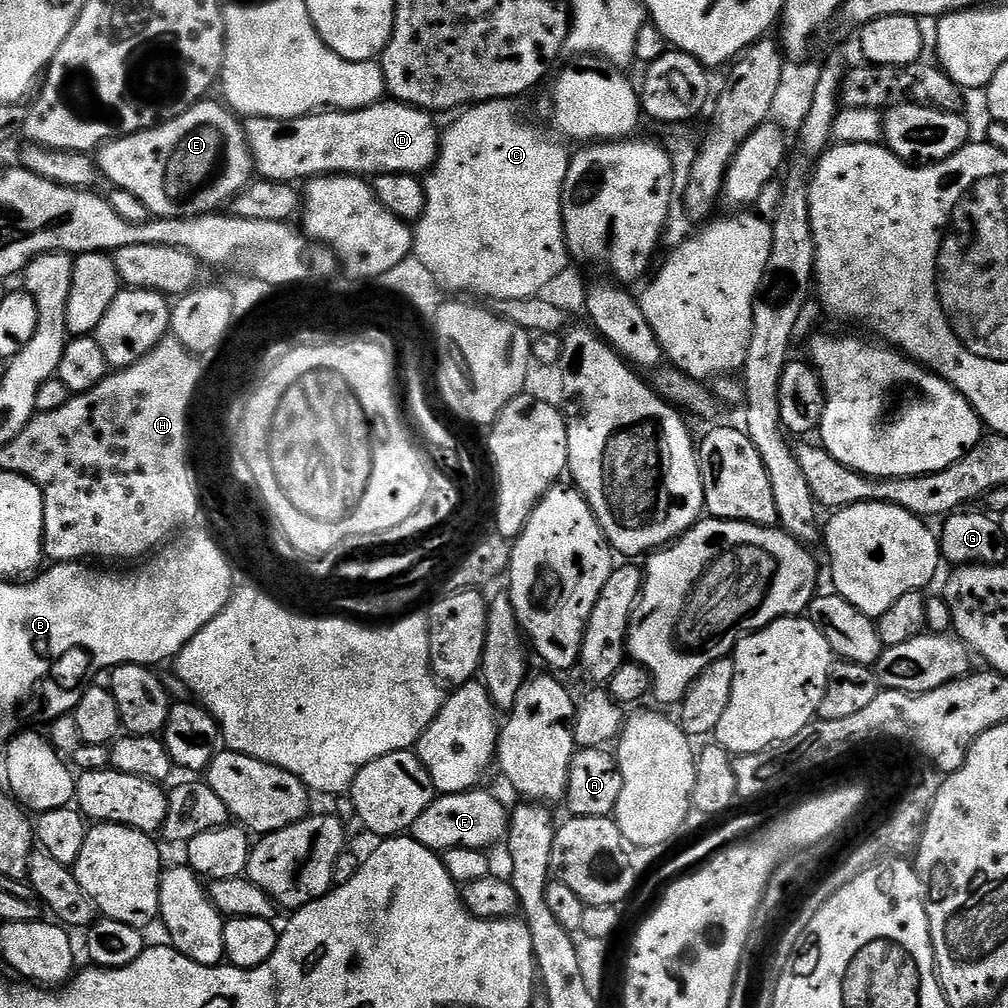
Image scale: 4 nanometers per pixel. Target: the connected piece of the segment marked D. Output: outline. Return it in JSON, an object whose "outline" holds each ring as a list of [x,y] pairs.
{"outline":[[[381,102],[371,104],[369,108],[354,108],[351,110],[317,110],[307,116],[299,116],[293,120],[279,120],[278,118],[258,118],[251,117],[244,124],[244,133],[250,146],[250,154],[255,171],[266,180],[283,180],[285,182],[307,182],[317,176],[334,176],[337,174],[347,174],[350,176],[359,176],[361,178],[375,178],[384,176],[388,172],[407,172],[409,174],[424,174],[436,163],[436,156],[440,152],[441,129],[436,129],[433,113],[423,109],[414,108],[410,104],[401,104],[399,102]]]}

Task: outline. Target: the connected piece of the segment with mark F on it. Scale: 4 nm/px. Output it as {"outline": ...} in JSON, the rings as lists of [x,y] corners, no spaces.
{"outline":[[[480,791],[437,795],[432,804],[422,810],[422,814],[418,814],[418,818],[413,822],[410,829],[412,839],[437,854],[443,854],[449,848],[488,850],[491,849],[491,844],[496,844],[499,840],[501,843],[508,835],[509,809],[500,805],[498,797]]]}

